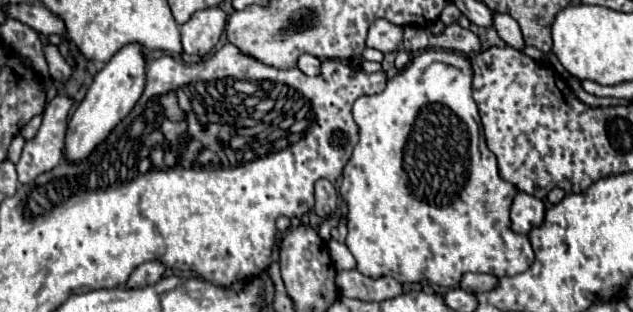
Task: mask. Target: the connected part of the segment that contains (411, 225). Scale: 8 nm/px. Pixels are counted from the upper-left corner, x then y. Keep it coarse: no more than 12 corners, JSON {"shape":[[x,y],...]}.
{"shape":[[469,59],[353,103],[339,193],[367,277],[533,263],[479,151]]}

